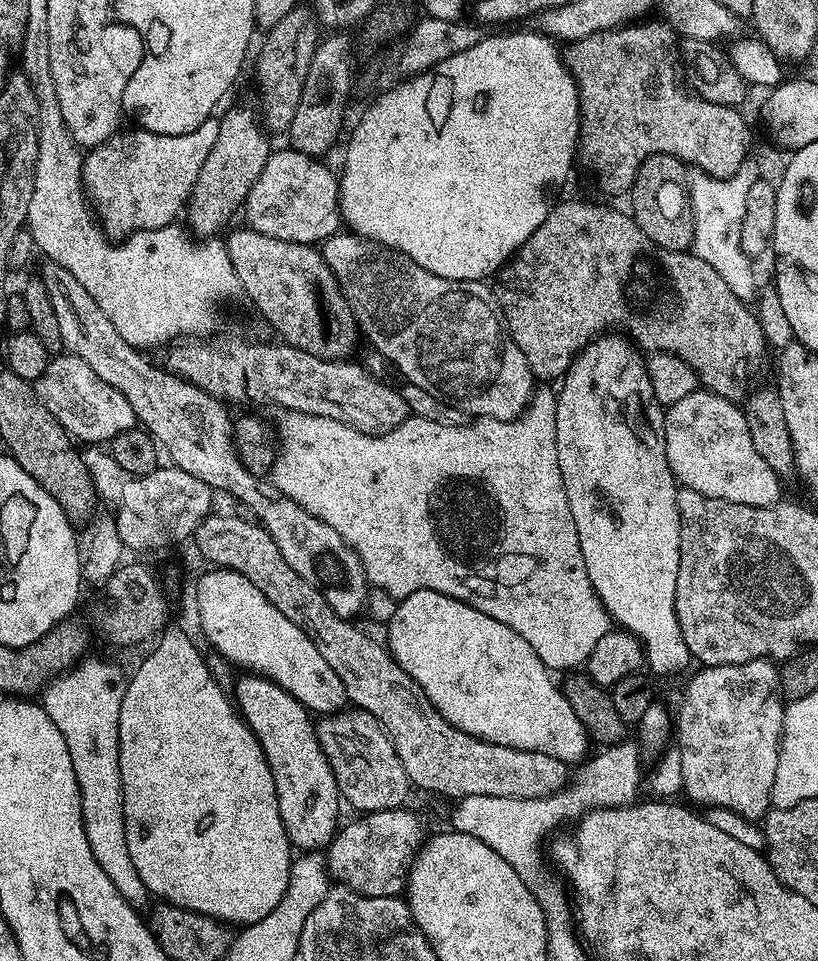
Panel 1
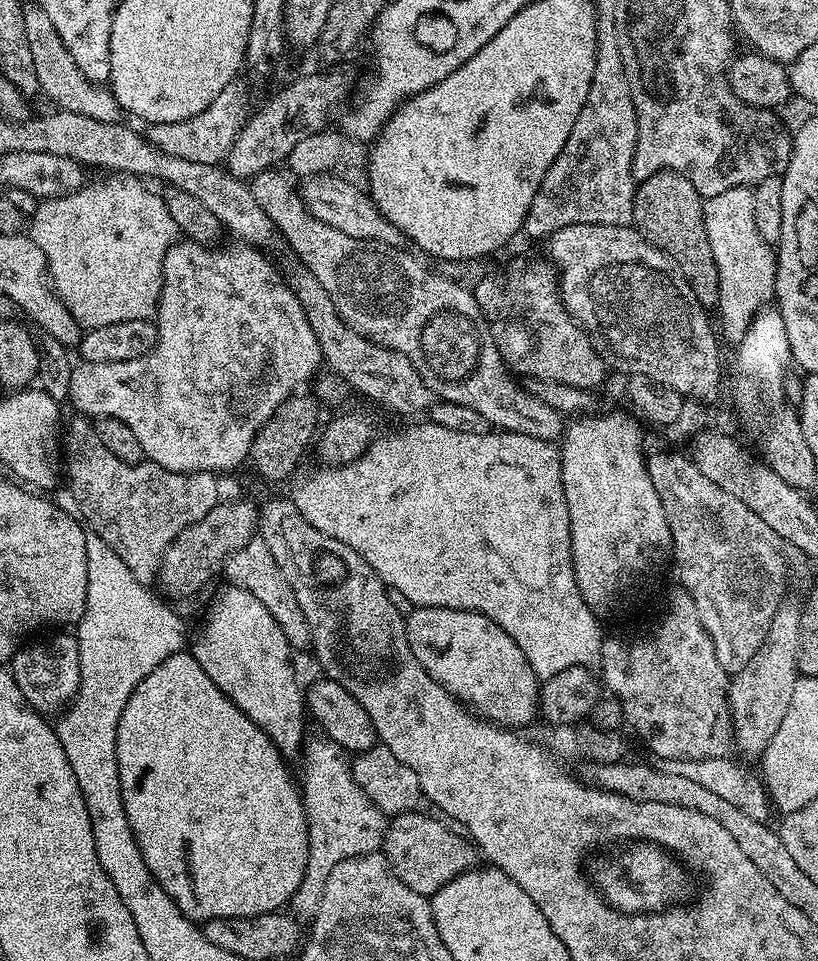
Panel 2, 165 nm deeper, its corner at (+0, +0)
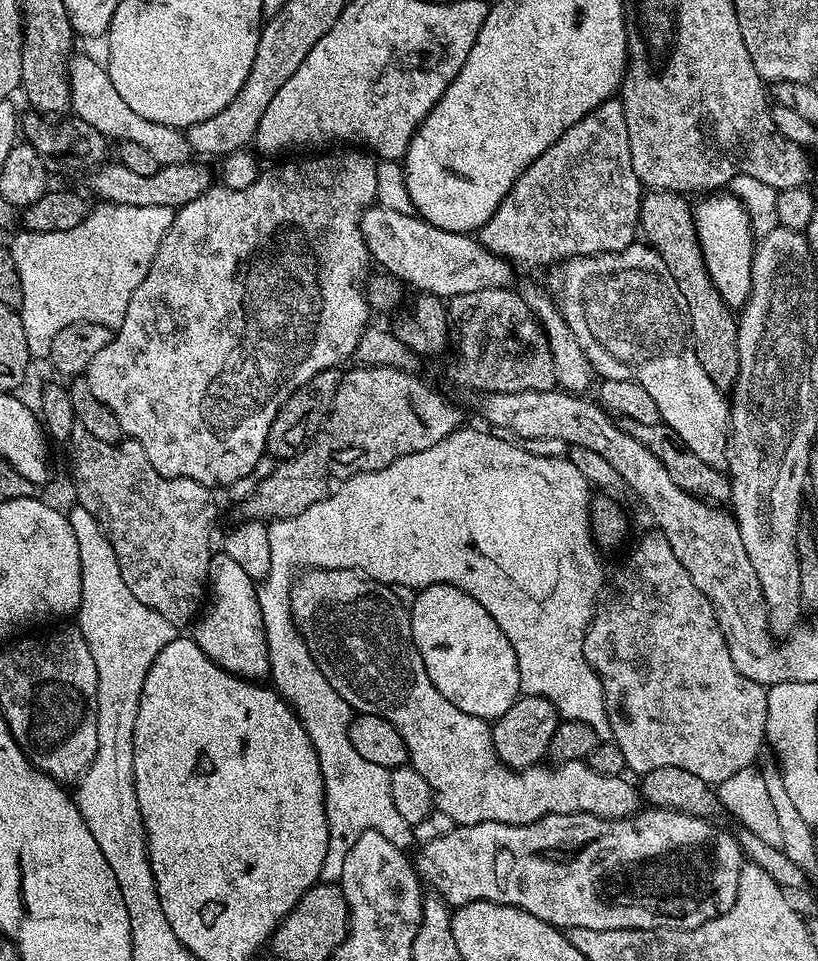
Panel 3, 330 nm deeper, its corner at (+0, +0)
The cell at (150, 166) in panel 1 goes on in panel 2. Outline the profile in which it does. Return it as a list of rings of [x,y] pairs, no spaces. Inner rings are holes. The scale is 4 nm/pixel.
[[[237,78],[229,82],[202,110],[202,114],[194,114],[194,118],[186,118],[182,122],[170,122],[169,124],[153,124],[146,132],[146,138],[157,148],[161,148],[166,154],[174,158],[186,158],[190,162],[202,162],[203,164],[220,164],[227,161],[228,152],[234,146],[236,135],[241,127],[247,123],[250,117],[248,110],[248,88]]]

